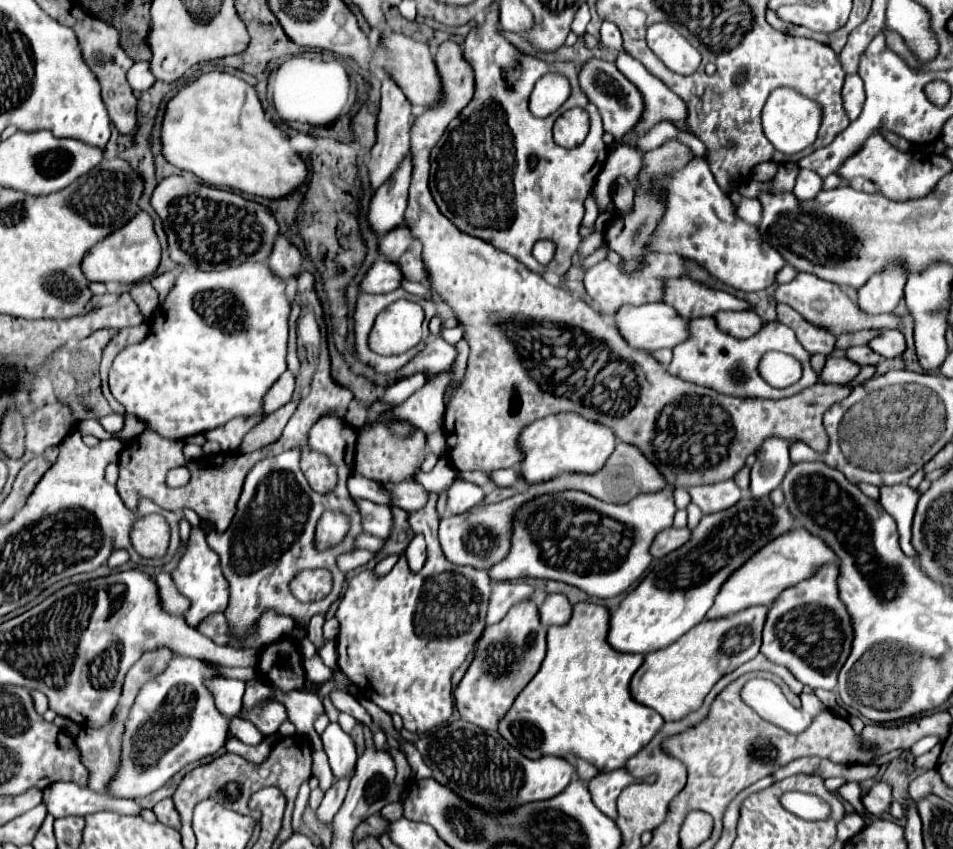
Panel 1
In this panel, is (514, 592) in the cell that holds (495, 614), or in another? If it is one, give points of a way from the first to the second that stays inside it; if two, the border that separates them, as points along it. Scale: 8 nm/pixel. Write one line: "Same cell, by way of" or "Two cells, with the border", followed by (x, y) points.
Same cell, by way of (500, 611)

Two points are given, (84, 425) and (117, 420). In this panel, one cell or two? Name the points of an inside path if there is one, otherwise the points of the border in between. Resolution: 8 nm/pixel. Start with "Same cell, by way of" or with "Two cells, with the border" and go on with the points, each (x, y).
Two cells, with the border (98, 419), (99, 423), (103, 426), (103, 429), (106, 429), (108, 432), (111, 433), (117, 433)

